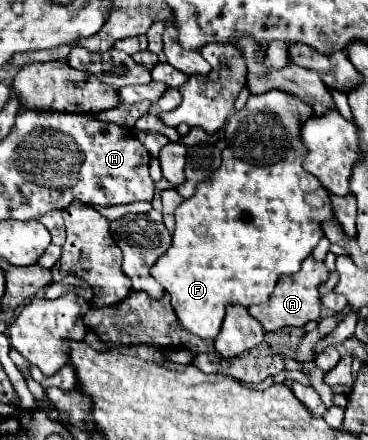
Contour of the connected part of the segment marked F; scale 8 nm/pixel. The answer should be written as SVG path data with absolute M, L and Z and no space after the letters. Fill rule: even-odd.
M270 90L264 92L260 96L250 96L246 106L242 110L236 110L230 120L226 122L224 128L224 138L226 138L226 148L224 148L224 164L220 166L220 170L216 170L206 182L200 182L196 188L196 194L188 200L184 200L178 208L176 208L176 228L172 232L172 244L166 250L166 254L162 254L156 264L150 268L150 274L164 286L164 290L172 296L172 308L176 312L176 318L180 322L180 326L192 334L196 334L202 340L214 340L220 334L222 328L222 320L224 320L224 308L228 304L240 304L240 306L252 306L252 304L264 304L268 300L268 296L274 290L274 284L280 276L284 274L294 274L300 270L302 260L312 252L312 248L318 244L318 240L324 236L320 222L322 220L330 220L332 218L332 206L328 200L328 190L320 188L320 182L310 174L304 172L302 168L302 160L304 160L304 144L300 144L300 116L308 116L308 112L312 112L312 108L308 104L304 104L302 100L290 96L288 92L282 90ZM250 162L276 162L276 164L268 164L268 166L258 166L258 164L250 164Z

